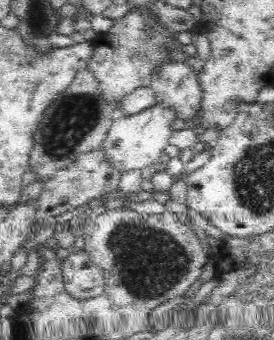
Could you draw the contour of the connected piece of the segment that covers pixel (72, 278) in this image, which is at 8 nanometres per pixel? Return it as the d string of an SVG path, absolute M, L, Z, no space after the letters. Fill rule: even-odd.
M83 250L63 259L62 273L66 291L77 300L100 298L106 290L102 270L98 269Z

